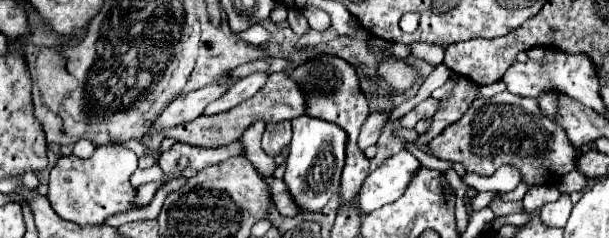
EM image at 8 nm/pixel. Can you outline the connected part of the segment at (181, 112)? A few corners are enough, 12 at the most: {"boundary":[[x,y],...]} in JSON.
{"boundary":[[209,84],[177,96],[157,118],[155,128],[175,126],[203,114],[227,92]]}

